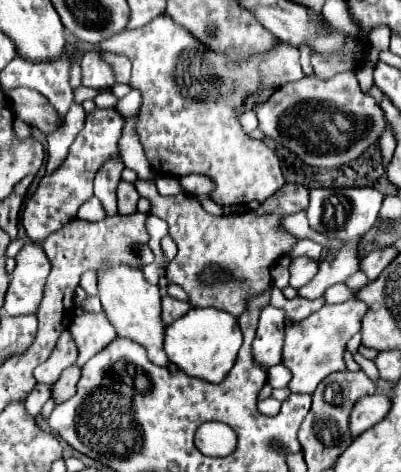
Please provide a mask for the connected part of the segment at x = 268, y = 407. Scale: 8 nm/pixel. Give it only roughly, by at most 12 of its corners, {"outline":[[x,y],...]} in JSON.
{"outline":[[272,398],[258,402],[258,410],[267,416],[278,414],[281,402]]}

